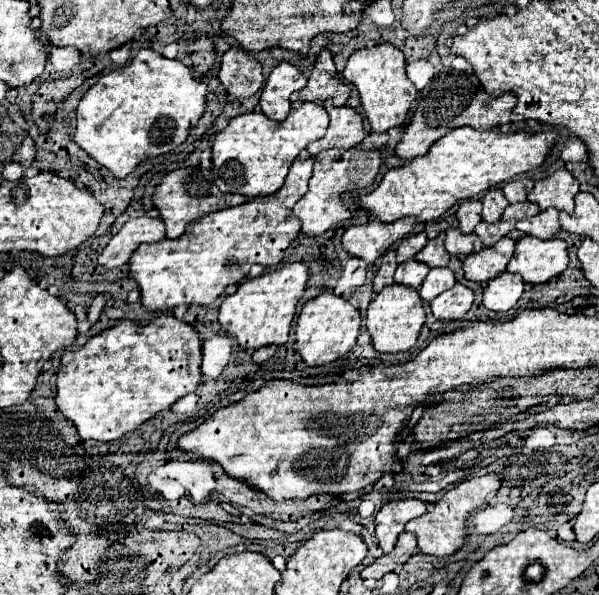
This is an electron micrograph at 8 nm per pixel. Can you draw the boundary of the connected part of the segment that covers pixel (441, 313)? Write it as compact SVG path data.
M455 283L453 289L447 289L431 301L433 317L439 321L457 321L473 305L473 291L461 283Z

